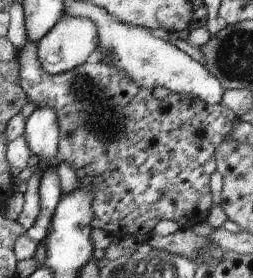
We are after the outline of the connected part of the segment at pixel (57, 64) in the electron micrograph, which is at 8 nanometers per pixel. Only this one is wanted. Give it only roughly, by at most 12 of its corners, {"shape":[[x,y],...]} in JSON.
{"shape":[[64,16],[39,40],[51,75],[70,72],[98,50],[91,18]]}

